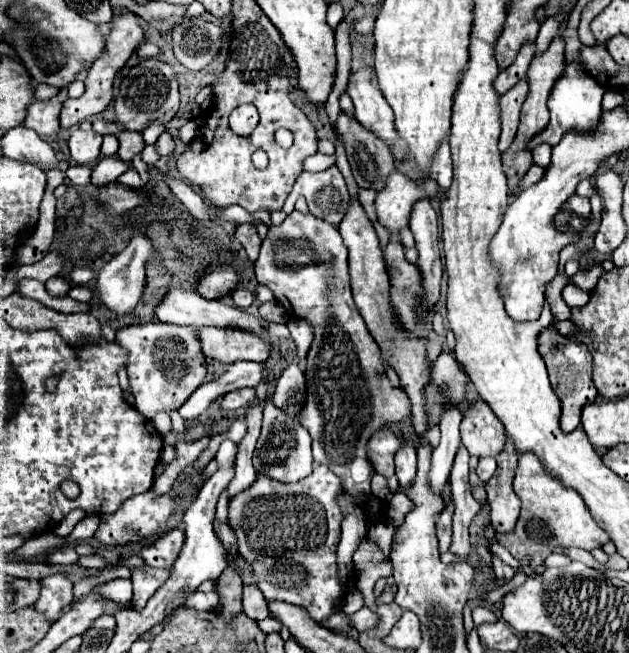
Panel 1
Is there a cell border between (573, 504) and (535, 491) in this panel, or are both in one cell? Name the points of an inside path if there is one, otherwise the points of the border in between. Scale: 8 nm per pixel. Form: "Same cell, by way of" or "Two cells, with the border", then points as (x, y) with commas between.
Same cell, by way of (552, 502)

